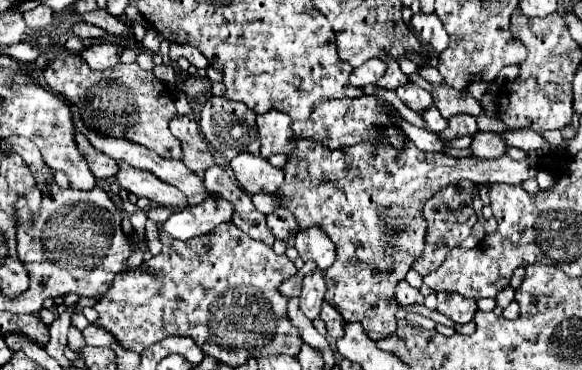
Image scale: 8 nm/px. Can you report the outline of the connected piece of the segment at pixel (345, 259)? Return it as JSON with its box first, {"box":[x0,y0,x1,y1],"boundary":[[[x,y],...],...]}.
{"box":[279,137,539,341],"boundary":[[[295,137],[295,147],[289,151],[289,163],[285,165],[285,185],[279,193],[287,197],[285,209],[293,211],[297,217],[299,227],[319,225],[329,239],[337,247],[335,263],[325,271],[325,301],[333,305],[345,321],[361,321],[365,331],[373,341],[391,337],[397,331],[395,313],[399,303],[395,299],[395,285],[405,277],[411,269],[411,263],[421,255],[425,247],[425,217],[421,213],[421,205],[437,189],[453,183],[453,181],[475,181],[475,183],[511,183],[521,185],[527,179],[533,179],[539,171],[539,165],[531,163],[529,159],[511,159],[509,155],[493,157],[493,159],[457,159],[443,153],[425,153],[419,151],[413,141],[407,141],[407,149],[397,153],[391,145],[373,147],[369,141],[361,145],[343,147],[343,149],[329,149],[319,141]]]}

